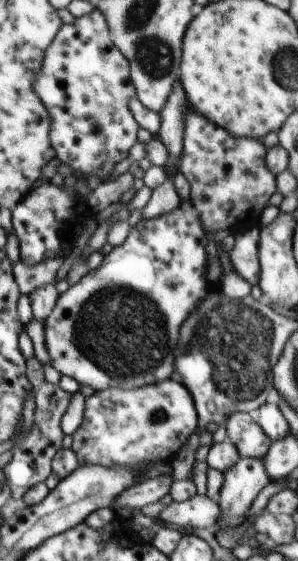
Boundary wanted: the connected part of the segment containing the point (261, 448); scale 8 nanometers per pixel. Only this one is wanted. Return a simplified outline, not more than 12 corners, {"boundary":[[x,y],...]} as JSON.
{"boundary":[[248,413],[226,421],[240,457],[263,460],[271,440]]}

